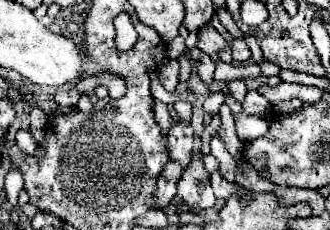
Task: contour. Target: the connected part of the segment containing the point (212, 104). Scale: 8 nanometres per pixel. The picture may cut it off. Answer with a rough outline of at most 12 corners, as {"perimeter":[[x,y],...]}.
{"perimeter":[[222,92],[209,95],[203,103],[205,112],[217,114],[225,102]]}

